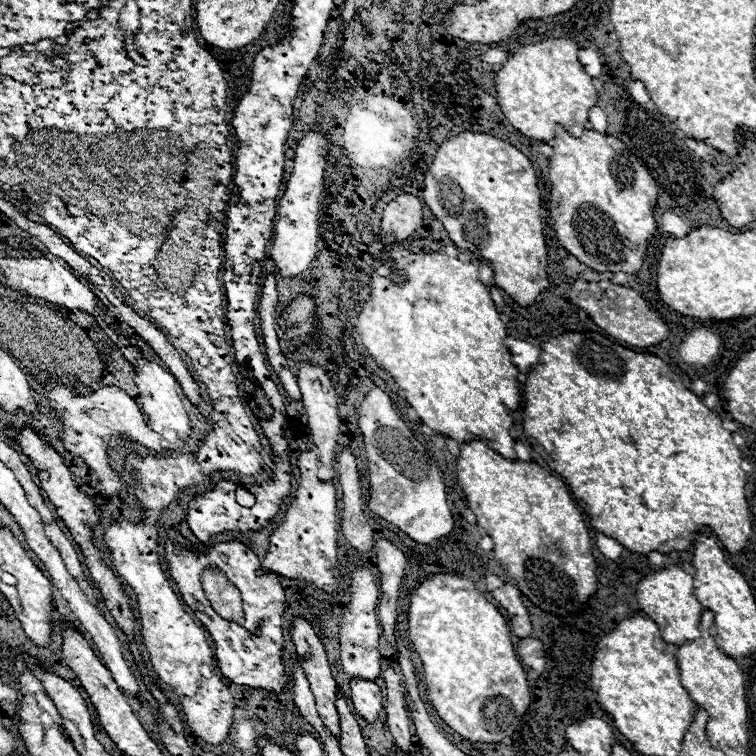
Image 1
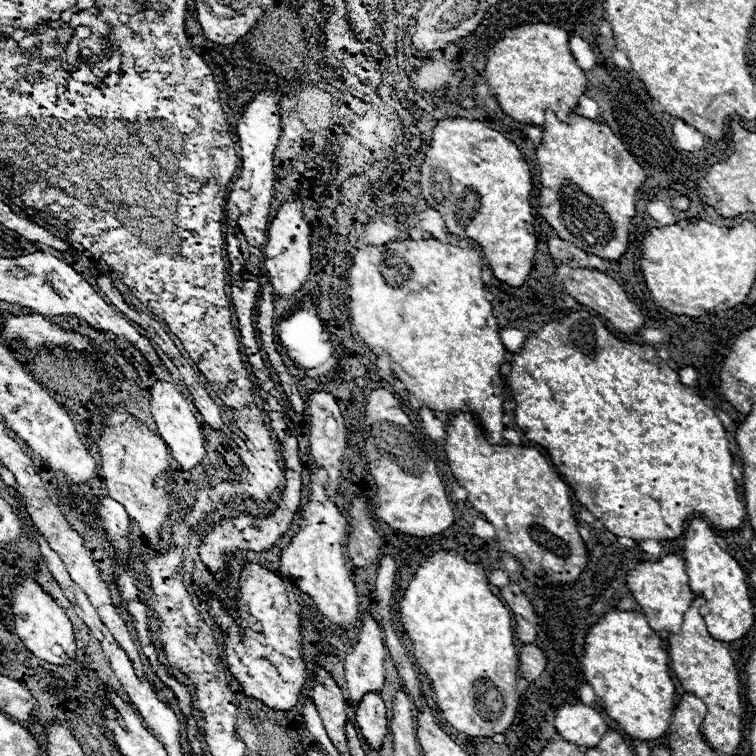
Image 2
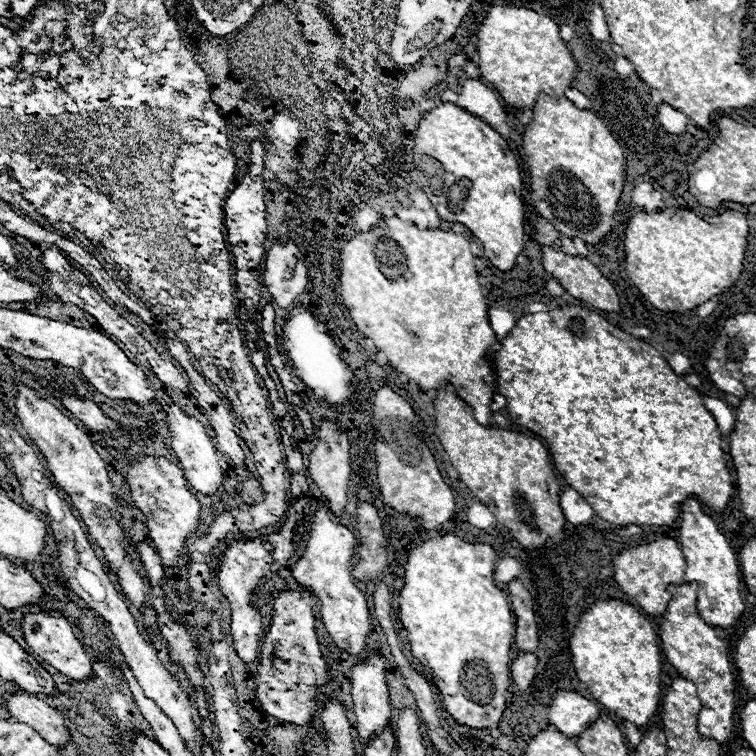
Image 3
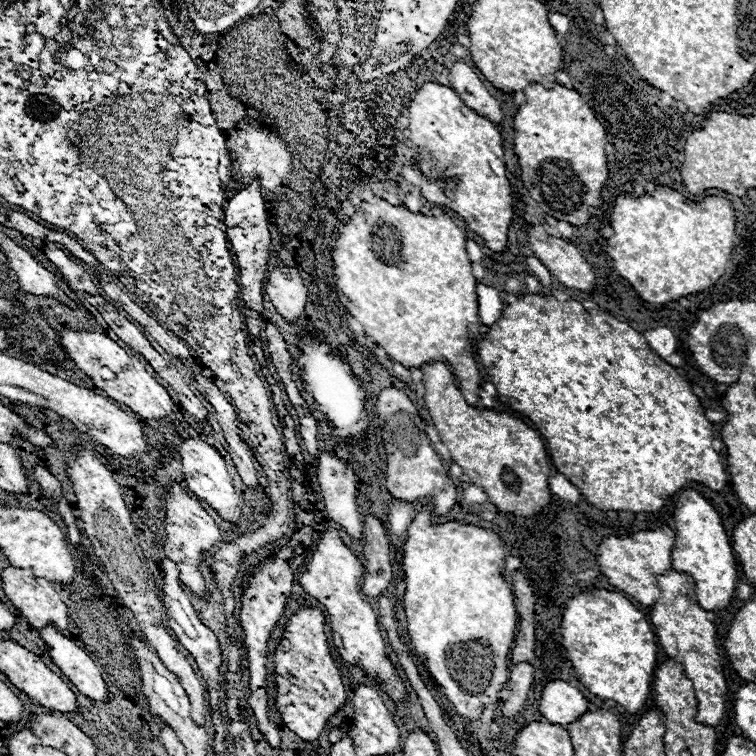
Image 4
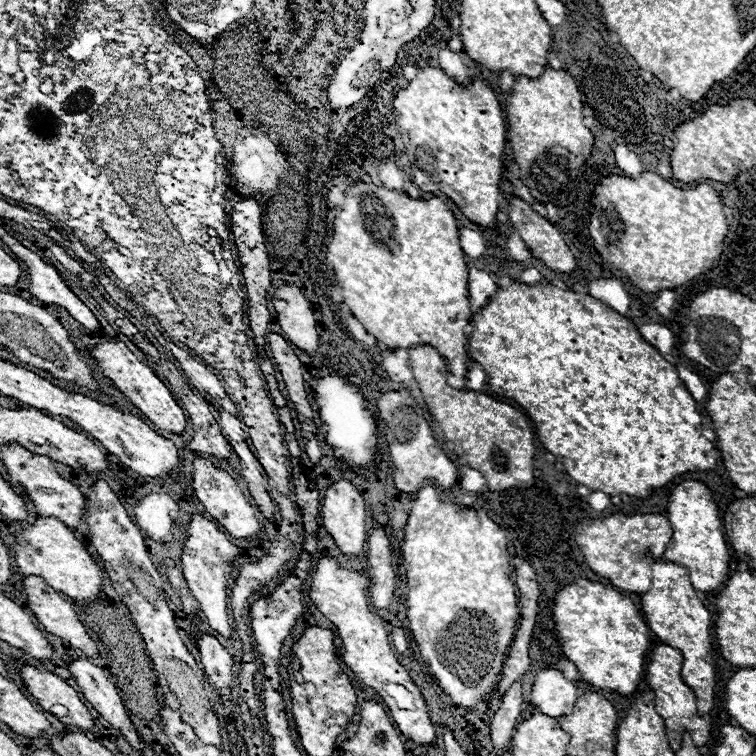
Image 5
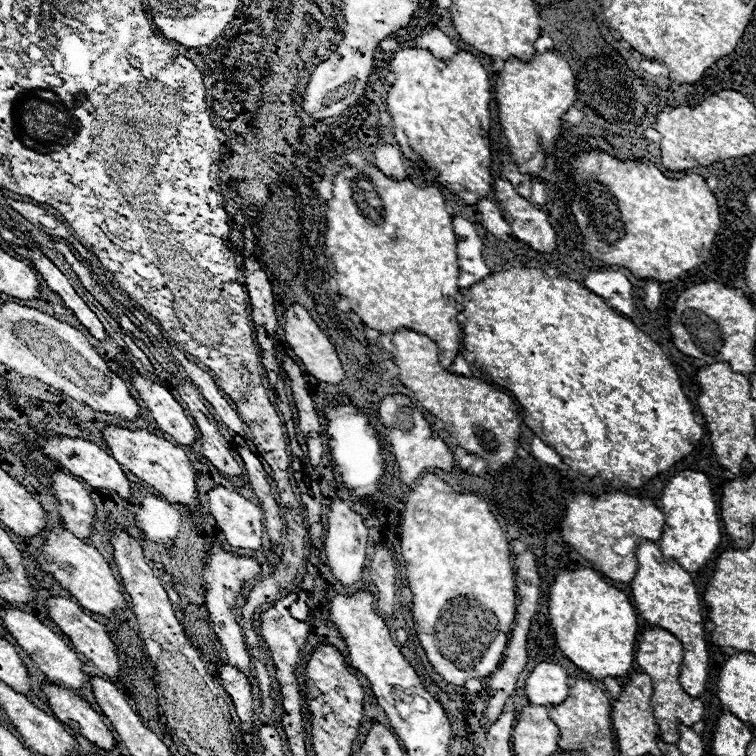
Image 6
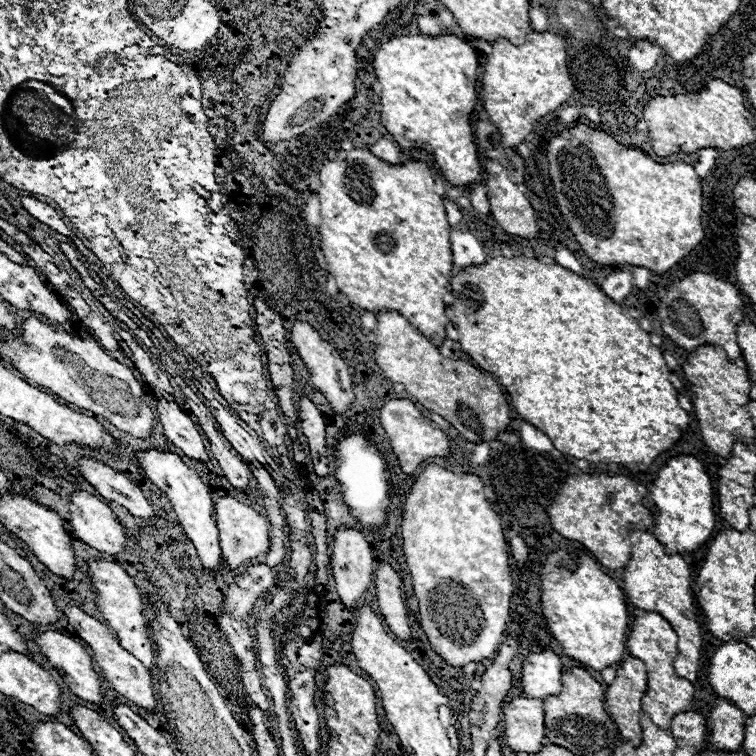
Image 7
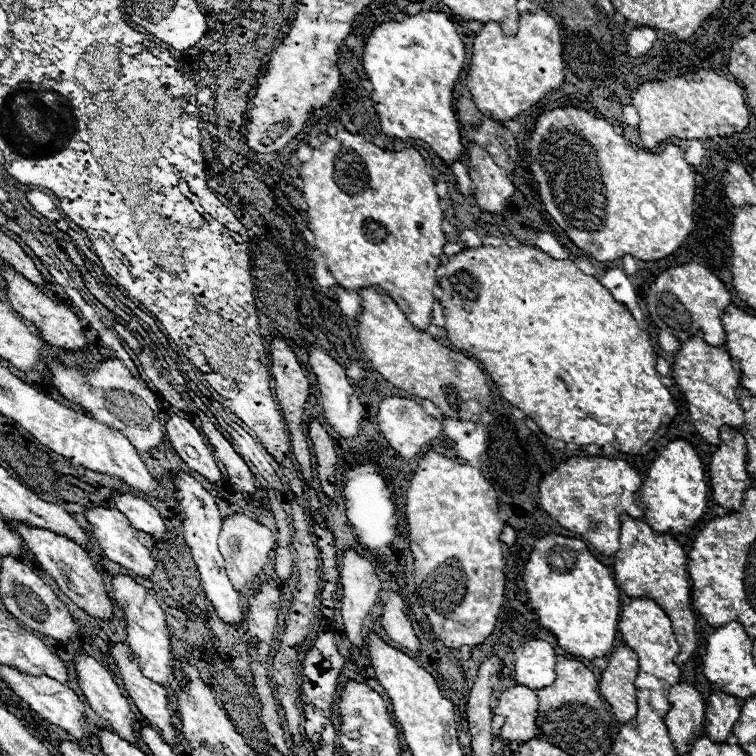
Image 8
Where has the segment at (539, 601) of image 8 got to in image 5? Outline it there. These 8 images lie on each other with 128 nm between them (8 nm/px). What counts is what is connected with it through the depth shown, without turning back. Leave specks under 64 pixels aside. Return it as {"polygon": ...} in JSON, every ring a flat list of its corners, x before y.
{"polygon":[[580,578,556,594,552,614,562,652,578,666,584,682,608,688,624,698,630,698,638,690,646,656,652,650,652,632,628,596,610,586]]}

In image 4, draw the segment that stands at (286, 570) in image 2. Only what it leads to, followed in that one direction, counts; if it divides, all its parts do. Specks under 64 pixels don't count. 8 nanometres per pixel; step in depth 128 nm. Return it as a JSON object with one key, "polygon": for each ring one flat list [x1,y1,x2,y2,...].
{"polygon":[[326,528,324,532,318,534,318,542,312,554,312,560,306,564,306,570,298,576,300,586,304,588,306,594,318,598,326,612,328,612,328,622,332,630,332,640,340,656,362,668,366,674,370,674,378,684,382,684,382,690,394,698,394,700,404,700,406,690,404,684,400,682,392,662,386,658,384,652,384,640,380,636,380,626,376,620,376,614,372,606,362,598,360,594,360,576,364,574,364,568,360,560,352,554,352,550,342,542,340,530]]}

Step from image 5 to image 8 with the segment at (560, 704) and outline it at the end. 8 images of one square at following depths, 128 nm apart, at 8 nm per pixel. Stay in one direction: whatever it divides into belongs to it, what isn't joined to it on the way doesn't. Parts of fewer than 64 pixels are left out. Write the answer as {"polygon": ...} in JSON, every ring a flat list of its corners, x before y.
{"polygon":[[530,640,514,650,514,670,518,684,534,692,546,688,556,680,556,652,544,640]]}

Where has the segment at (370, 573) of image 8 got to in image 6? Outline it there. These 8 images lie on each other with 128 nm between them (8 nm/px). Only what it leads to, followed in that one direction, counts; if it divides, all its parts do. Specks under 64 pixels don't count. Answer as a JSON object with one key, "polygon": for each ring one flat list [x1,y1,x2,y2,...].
{"polygon":[[338,498,330,504,324,550,326,550,328,564,334,572,334,576,344,586,352,586,362,578,362,568,364,568,364,560,366,560,366,550,368,550,368,528,364,526,364,518,358,512,352,510,350,500,340,500]]}

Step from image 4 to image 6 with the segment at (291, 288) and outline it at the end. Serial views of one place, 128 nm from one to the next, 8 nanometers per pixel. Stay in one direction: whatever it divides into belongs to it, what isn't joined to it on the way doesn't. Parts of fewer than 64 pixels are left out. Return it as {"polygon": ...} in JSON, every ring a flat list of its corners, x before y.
{"polygon":[[294,302,294,304,284,308,284,326,282,326,282,330,284,330,284,342,302,360,308,374,312,374,320,382,328,382,328,384,338,384,344,378,344,370,342,370,342,364,340,364,338,356,336,356,334,346,324,336,324,332,318,328,318,324,310,318,310,314,308,314,308,310,304,306]]}

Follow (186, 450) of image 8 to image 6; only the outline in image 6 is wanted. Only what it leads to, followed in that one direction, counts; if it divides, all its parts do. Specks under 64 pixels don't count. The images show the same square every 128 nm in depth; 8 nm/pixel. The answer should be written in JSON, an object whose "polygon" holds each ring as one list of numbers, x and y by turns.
{"polygon":[[128,370,128,372,132,374,132,380,130,380,130,382,132,382,134,390,138,392,140,400,144,402,144,408,150,410,150,416,156,420,156,424,162,428,162,432,170,434,170,436,172,436,176,442,180,442,180,444,194,444,194,442,196,442,196,430,194,430,192,422,188,420,184,408,182,408,182,406,174,400,174,396,168,392,168,388,162,386,162,384,158,384,158,382,154,382,154,380,150,380,146,374,132,372,132,370]]}

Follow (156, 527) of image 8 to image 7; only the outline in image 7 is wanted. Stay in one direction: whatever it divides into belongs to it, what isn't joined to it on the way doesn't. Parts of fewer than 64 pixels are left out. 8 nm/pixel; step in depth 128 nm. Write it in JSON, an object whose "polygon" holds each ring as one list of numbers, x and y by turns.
{"polygon":[[82,456,78,460,78,470,100,496,118,502,134,516,140,518,154,516,154,510,150,502,144,498,142,490,124,472,116,472,112,466,90,456]]}

